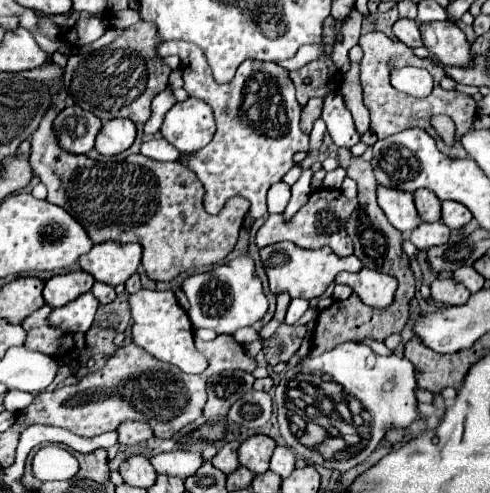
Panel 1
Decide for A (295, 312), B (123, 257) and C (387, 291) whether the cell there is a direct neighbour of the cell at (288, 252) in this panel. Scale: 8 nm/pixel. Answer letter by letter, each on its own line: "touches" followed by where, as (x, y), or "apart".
A: touches (301, 298)
B: apart
C: touches (348, 271)

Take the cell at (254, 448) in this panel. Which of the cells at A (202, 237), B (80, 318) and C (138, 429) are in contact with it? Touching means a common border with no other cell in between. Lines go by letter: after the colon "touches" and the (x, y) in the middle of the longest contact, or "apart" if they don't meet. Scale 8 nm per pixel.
A: apart
B: apart
C: apart

